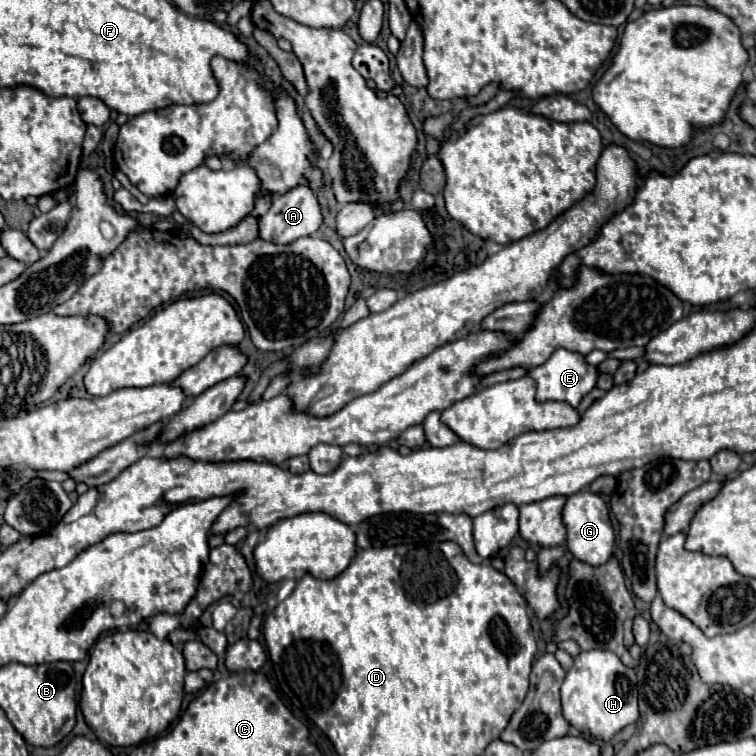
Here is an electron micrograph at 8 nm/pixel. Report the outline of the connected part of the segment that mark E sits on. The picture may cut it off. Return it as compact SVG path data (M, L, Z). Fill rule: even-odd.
M556 349L546 363L530 369L530 377L538 385L538 393L536 393L536 401L538 403L544 403L544 401L566 401L566 403L570 403L576 409L578 403L596 387L598 369L594 365L586 363L586 357L576 353L576 351Z

